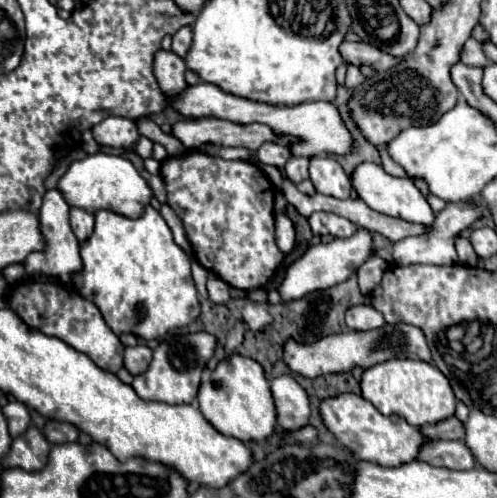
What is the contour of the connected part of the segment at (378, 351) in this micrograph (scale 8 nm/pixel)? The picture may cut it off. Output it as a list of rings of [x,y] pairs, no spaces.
[[[405,323],[397,325],[385,325],[375,331],[347,331],[347,333],[335,333],[335,335],[325,335],[323,339],[317,339],[315,343],[283,343],[283,361],[293,373],[299,373],[309,379],[317,379],[319,375],[327,373],[347,373],[353,367],[373,367],[375,363],[383,363],[387,359],[423,359],[431,361],[431,351],[427,347],[425,335],[421,329]]]

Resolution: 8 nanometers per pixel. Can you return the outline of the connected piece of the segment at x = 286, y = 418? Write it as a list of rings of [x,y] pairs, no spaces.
[[[291,375],[275,377],[271,381],[271,395],[275,401],[277,423],[283,429],[295,431],[309,423],[309,397]]]

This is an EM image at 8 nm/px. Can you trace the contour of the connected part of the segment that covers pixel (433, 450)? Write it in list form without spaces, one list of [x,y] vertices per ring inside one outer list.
[[[427,441],[419,449],[419,461],[425,461],[433,467],[447,469],[473,469],[475,459],[463,441]]]

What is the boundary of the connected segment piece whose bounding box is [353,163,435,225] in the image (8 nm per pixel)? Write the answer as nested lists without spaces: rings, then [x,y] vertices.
[[[361,163],[355,173],[353,173],[353,187],[357,189],[359,197],[373,209],[389,217],[399,217],[409,223],[419,223],[419,225],[431,225],[435,219],[433,209],[429,207],[427,199],[423,193],[415,187],[415,183],[407,177],[391,177],[383,171],[383,167],[375,163]]]

